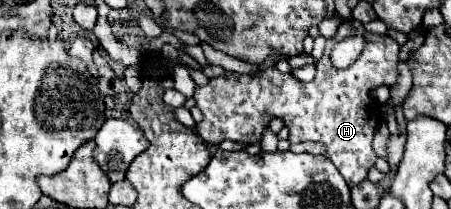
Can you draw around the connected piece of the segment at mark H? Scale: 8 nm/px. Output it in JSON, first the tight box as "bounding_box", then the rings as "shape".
{"bounding_box":[194,31,400,187],"shape":[[[364,31],[364,39],[366,47],[362,55],[348,69],[336,69],[330,63],[326,45],[322,59],[316,63],[316,77],[310,83],[302,83],[290,73],[280,73],[276,67],[250,75],[224,73],[212,77],[194,91],[196,107],[204,115],[196,125],[196,133],[210,145],[220,145],[224,139],[252,145],[262,141],[268,123],[278,117],[290,131],[290,143],[324,143],[328,147],[328,159],[334,161],[346,183],[350,187],[362,183],[378,159],[372,149],[372,137],[380,123],[380,107],[370,93],[380,85],[394,85],[398,81],[400,53],[400,45],[390,35]]]}

